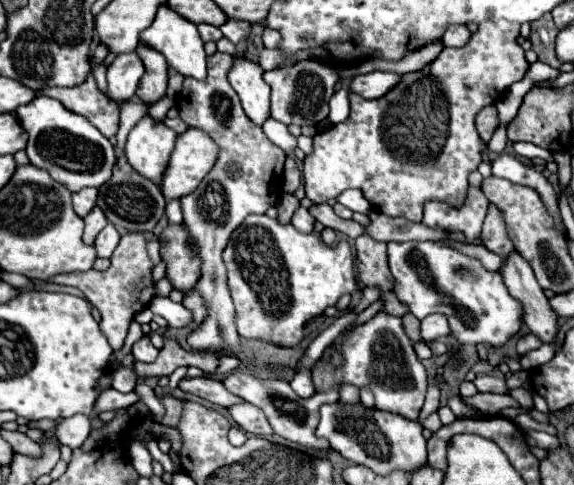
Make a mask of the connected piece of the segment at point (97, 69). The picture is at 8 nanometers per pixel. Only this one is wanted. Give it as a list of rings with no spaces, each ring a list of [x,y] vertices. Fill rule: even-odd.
[[[90,58],[90,62],[92,62],[92,76],[94,76],[94,80],[96,80],[96,84],[98,84],[98,88],[108,96],[108,84],[106,84],[106,64],[104,62],[94,62],[94,58]]]

